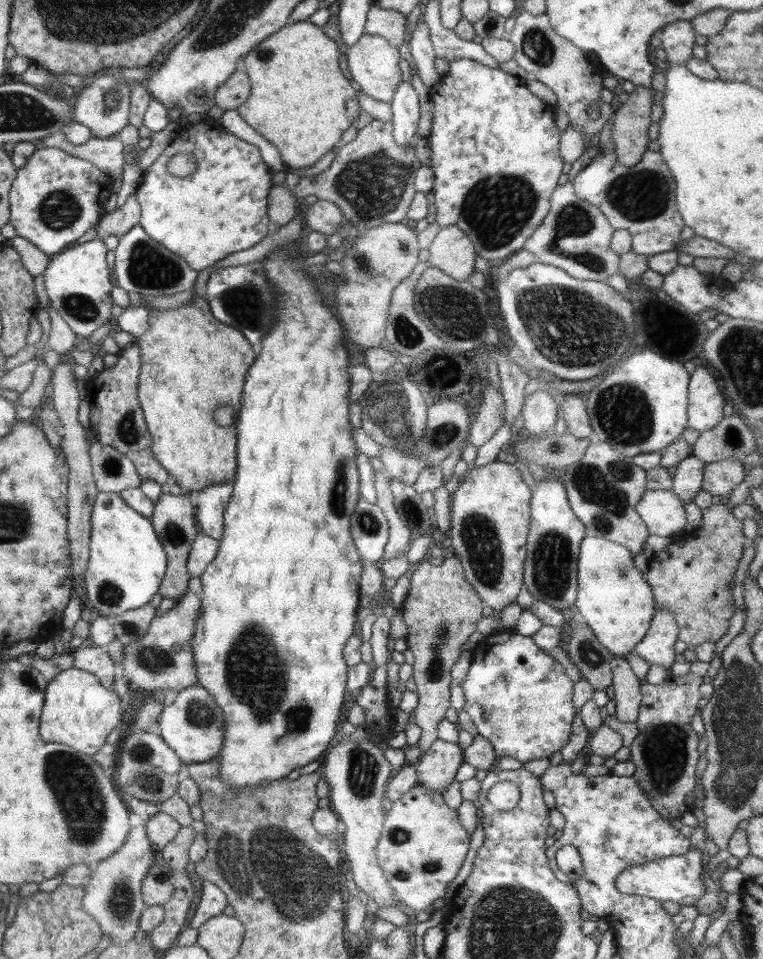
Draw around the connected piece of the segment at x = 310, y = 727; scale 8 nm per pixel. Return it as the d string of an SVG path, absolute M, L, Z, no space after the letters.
M288 243L280 245L273 251L270 251L262 260L262 268L265 270L265 276L267 280L275 286L275 290L279 292L277 296L277 306L276 310L276 322L272 326L272 330L262 338L262 350L258 354L258 358L254 360L254 364L250 366L248 374L246 376L246 384L244 384L244 394L242 394L242 410L238 412L238 424L236 424L237 430L237 469L235 474L235 480L233 482L233 493L231 494L230 500L228 501L228 506L226 507L224 513L224 528L223 537L219 541L219 549L216 553L216 558L203 570L200 578L202 581L202 599L200 599L200 612L197 618L197 625L195 628L194 638L191 642L193 657L195 660L196 670L197 670L197 680L200 686L203 686L208 690L208 692L213 696L214 702L222 709L224 715L224 742L222 745L222 750L219 752L217 758L220 760L220 774L222 782L228 787L228 790L244 790L244 787L253 787L258 785L263 785L264 783L272 782L273 780L278 780L280 778L286 777L292 770L306 766L309 762L320 758L320 754L326 750L328 743L334 734L336 734L336 728L338 728L338 720L340 720L340 714L342 710L340 706L344 704L344 692L346 692L346 679L349 666L346 664L345 658L343 657L344 645L348 642L348 639L354 634L354 626L356 626L357 613L360 610L358 604L360 603L360 592L359 592L359 582L362 576L364 562L361 560L357 546L354 544L353 538L350 534L350 517L353 516L355 511L359 494L360 477L356 466L356 446L354 446L353 437L353 427L350 425L350 419L348 419L348 407L351 402L348 398L348 393L350 393L350 378L348 376L348 352L334 352L336 346L340 342L344 342L344 330L338 322L338 318L332 314L332 310L324 304L322 296L318 294L318 290L314 288L312 284L312 279L306 272L306 268L301 267L299 260L300 248L302 244L298 243L288 246Z

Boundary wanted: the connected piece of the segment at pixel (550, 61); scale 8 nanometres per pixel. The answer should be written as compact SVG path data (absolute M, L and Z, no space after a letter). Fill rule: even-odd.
M522 10L516 20L515 27L507 34L515 46L512 68L523 76L540 80L551 88L556 94L556 107L566 111L569 122L582 136L588 135L591 138L598 134L604 128L606 120L612 119L615 112L610 103L600 101L602 75L590 64L585 51L560 36L549 25L549 16L546 13L534 16ZM594 104L600 105L601 108L601 115L596 119L588 115L588 107Z

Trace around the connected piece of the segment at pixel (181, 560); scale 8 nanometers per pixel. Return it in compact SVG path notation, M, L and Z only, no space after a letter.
M185 492L179 495L163 494L158 502L155 502L150 522L152 522L158 540L162 543L167 554L167 569L157 594L160 594L162 599L172 599L177 602L189 590L191 576L187 571L187 560L192 543L198 533L195 507L192 506Z

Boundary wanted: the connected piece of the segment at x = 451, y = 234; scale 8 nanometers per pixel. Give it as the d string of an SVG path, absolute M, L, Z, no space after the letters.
M457 226L439 227L428 250L430 264L460 282L475 271L475 248L467 234Z

